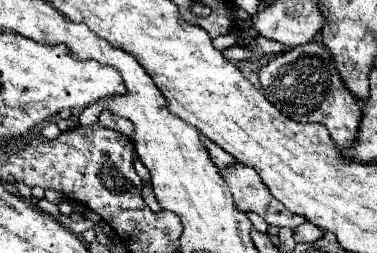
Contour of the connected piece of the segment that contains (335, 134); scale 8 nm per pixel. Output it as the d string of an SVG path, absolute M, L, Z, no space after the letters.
M311 40L303 46L295 46L279 56L271 58L259 68L259 84L263 96L279 108L287 118L295 122L317 122L329 130L331 140L341 148L349 148L355 142L361 108L359 102L345 88L329 52L317 42Z

